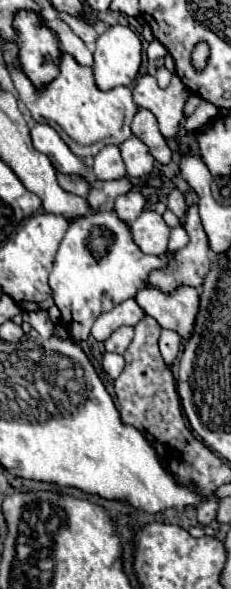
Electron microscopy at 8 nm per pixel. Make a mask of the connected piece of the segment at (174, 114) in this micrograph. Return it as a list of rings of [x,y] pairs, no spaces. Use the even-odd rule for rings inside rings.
[[[176,74],[172,78],[172,84],[164,90],[158,88],[154,76],[140,76],[132,86],[132,96],[140,108],[152,110],[152,114],[158,118],[162,134],[168,134],[166,138],[178,136],[178,128],[184,116],[182,108],[188,100],[188,92]]]

